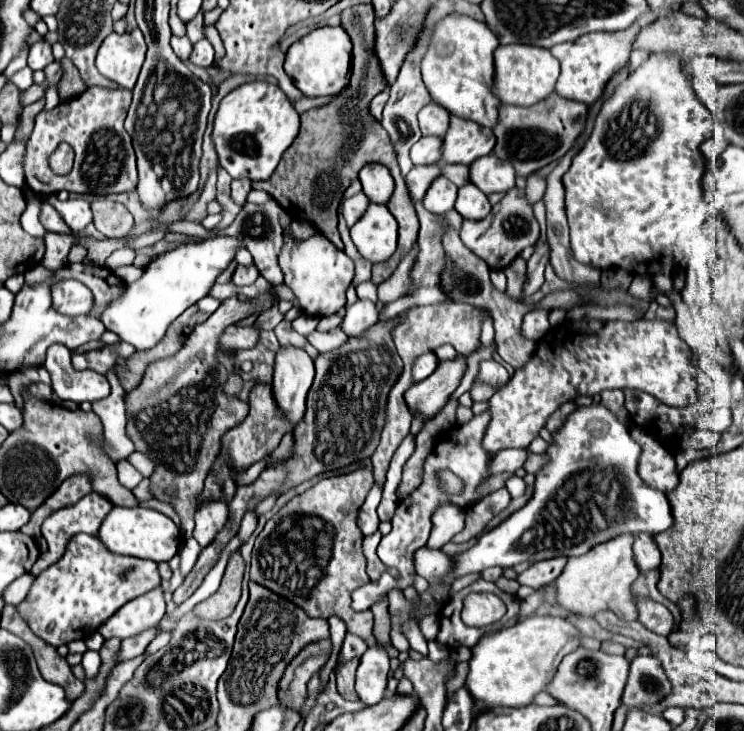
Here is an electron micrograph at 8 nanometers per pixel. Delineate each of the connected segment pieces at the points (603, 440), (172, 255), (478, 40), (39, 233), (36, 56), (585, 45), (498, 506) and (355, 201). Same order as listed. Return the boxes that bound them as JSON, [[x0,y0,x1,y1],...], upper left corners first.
[[438,403,674,587],[100,237,244,351],[422,15,500,129],[20,199,46,237],[28,41,54,71],[550,29,634,105],[452,487,510,543],[342,193,370,227]]

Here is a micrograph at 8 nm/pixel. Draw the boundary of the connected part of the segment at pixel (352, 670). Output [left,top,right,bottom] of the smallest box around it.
[336,659,358,701]

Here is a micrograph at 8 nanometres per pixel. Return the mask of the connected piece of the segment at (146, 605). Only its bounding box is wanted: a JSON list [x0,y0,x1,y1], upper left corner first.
[98,587,164,639]

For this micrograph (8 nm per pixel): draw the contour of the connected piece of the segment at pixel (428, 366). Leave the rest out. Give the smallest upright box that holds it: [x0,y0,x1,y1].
[412,353,438,381]

